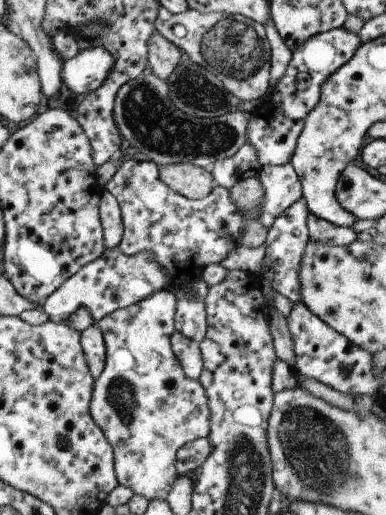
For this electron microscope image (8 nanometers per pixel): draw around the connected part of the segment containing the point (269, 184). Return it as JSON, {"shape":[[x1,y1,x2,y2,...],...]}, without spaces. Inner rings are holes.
{"shape":[[290,162,263,165,258,179,264,185,261,221,269,229,278,215,301,198,300,180]]}

